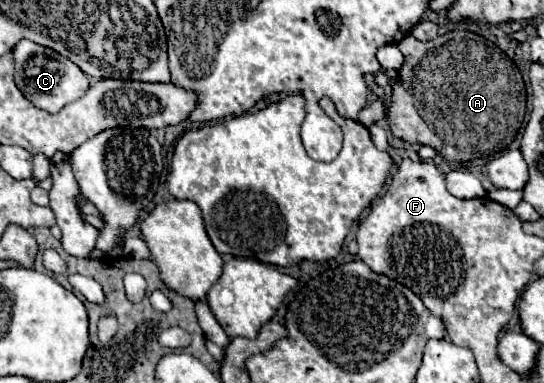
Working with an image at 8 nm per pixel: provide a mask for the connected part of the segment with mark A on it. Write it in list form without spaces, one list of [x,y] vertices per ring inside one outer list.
[[[450,30],[450,32],[440,34],[440,36],[436,36],[434,40],[428,40],[428,42],[420,42],[412,34],[408,34],[398,44],[398,48],[402,50],[406,60],[404,60],[404,66],[400,68],[400,72],[398,72],[398,80],[392,84],[392,104],[388,108],[388,124],[390,124],[392,134],[398,140],[404,140],[408,144],[430,146],[430,148],[440,152],[450,162],[468,162],[468,160],[476,160],[476,158],[484,158],[484,156],[494,156],[494,154],[506,150],[512,144],[512,140],[516,138],[516,134],[518,134],[518,130],[522,126],[524,114],[526,114],[526,86],[524,86],[522,74],[516,68],[516,64],[496,44],[492,44],[490,40],[486,40],[480,34],[474,34],[470,30]]]

